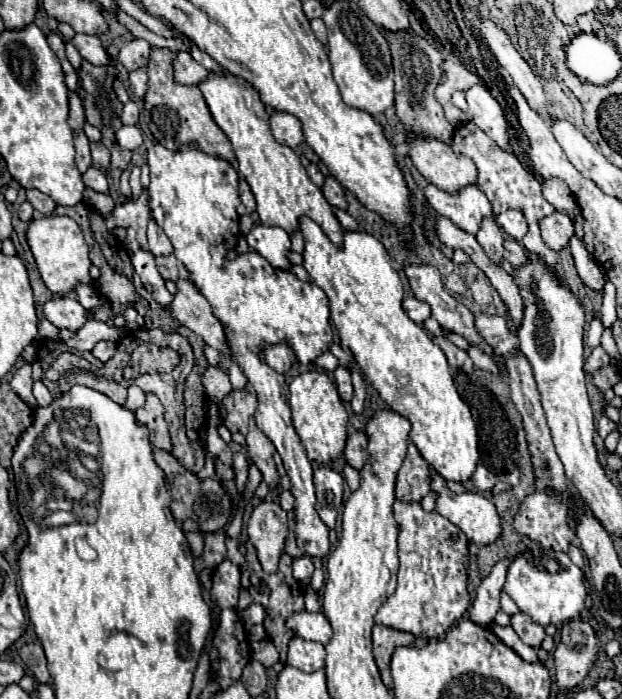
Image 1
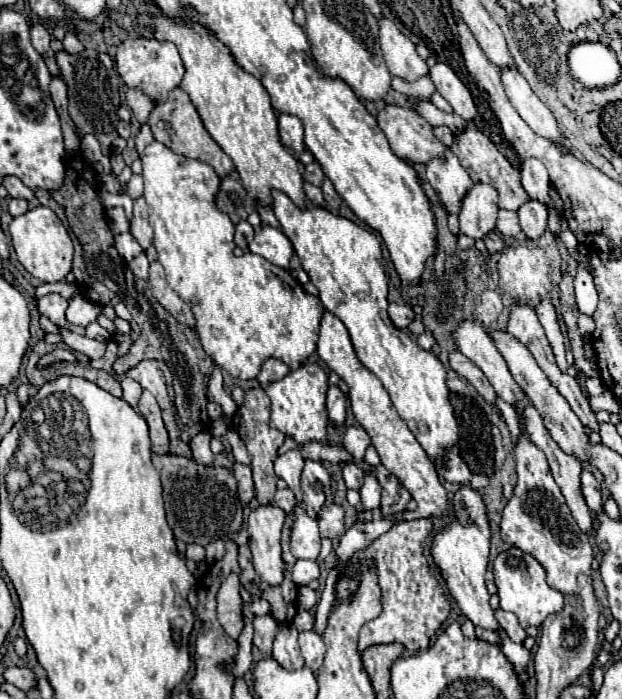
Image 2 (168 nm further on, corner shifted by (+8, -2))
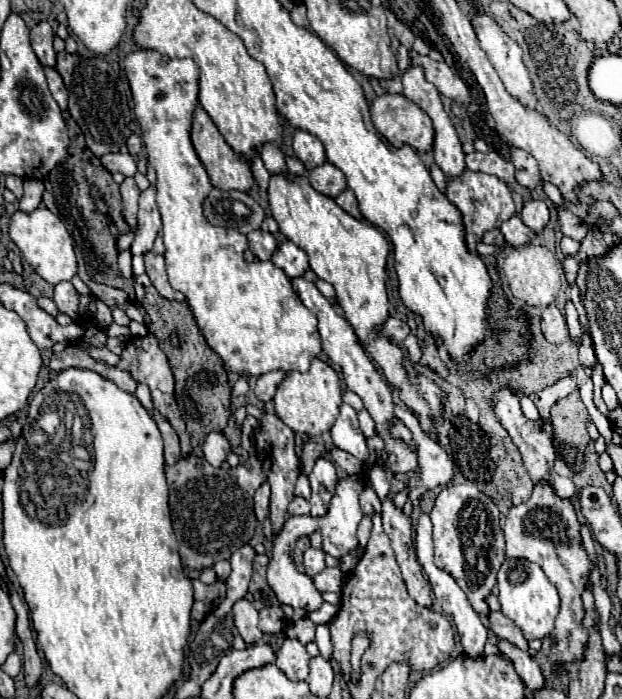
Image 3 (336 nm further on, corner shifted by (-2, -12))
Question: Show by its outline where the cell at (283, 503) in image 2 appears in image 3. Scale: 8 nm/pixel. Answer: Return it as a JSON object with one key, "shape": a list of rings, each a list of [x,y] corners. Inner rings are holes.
{"shape":[[[294,498],[288,506],[288,512],[292,516],[298,516],[298,514],[310,514],[310,504],[304,500],[304,498]]]}

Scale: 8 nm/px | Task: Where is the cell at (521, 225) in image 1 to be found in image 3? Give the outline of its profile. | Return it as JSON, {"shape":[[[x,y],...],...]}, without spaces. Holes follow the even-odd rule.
{"shape":[[[518,214],[512,216],[510,220],[506,220],[500,230],[502,230],[502,234],[510,246],[524,246],[536,238],[536,234],[520,220]]]}

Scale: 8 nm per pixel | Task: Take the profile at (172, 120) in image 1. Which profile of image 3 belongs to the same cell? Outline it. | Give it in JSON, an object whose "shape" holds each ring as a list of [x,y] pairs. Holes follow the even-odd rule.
{"shape":[[[198,106],[194,110],[194,124],[192,124],[192,142],[194,142],[194,148],[210,176],[210,182],[214,188],[220,188],[220,190],[242,190],[242,192],[248,192],[254,184],[254,178],[252,178],[252,172],[250,172],[250,164],[236,156],[236,152],[228,146],[228,142],[224,140],[224,136],[218,132],[216,124],[210,120],[210,116],[206,114],[206,110],[202,106]]]}

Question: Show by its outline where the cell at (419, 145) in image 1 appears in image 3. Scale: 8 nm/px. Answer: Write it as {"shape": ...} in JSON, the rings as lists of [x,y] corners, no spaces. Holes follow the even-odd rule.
{"shape":[[[382,94],[376,96],[370,104],[370,116],[372,122],[376,126],[376,130],[392,144],[392,146],[402,146],[402,144],[410,144],[414,150],[418,152],[426,152],[432,148],[434,144],[434,128],[432,128],[432,120],[426,116],[426,112],[422,108],[418,108],[414,102],[410,102],[404,94]]]}

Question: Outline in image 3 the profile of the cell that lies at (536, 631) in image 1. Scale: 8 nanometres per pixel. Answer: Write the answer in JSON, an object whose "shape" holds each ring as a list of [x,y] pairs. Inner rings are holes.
{"shape":[[[490,612],[490,614],[488,614],[488,626],[490,626],[490,630],[494,632],[496,638],[508,640],[510,644],[518,646],[518,648],[524,650],[524,652],[528,650],[528,642],[526,642],[526,638],[522,636],[522,630],[520,630],[510,618],[502,616],[502,612]]]}

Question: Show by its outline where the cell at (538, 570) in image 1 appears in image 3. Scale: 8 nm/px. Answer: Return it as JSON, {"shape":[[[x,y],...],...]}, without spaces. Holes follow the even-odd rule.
{"shape":[[[506,558],[498,570],[498,600],[500,612],[508,616],[524,634],[526,640],[544,638],[554,630],[554,620],[558,616],[560,598],[556,586],[546,578],[544,570],[528,560]]]}

